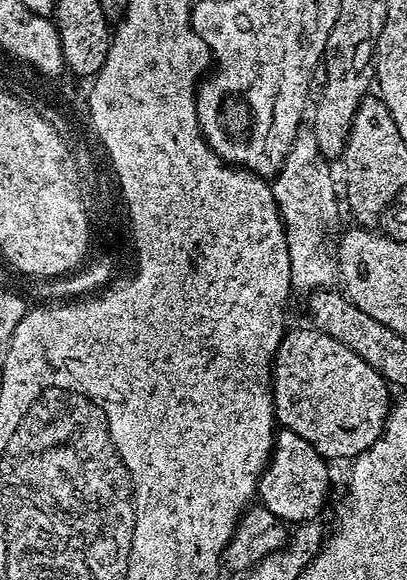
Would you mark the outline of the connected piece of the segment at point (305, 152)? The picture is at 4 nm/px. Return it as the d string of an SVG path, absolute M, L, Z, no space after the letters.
M312 135L301 136L271 182L280 208L280 218L284 221L292 288L297 294L311 295L316 290L331 290L338 281L335 229L340 225L342 201L340 197L336 198L336 181L332 178L331 167L328 158L320 153L315 138Z

